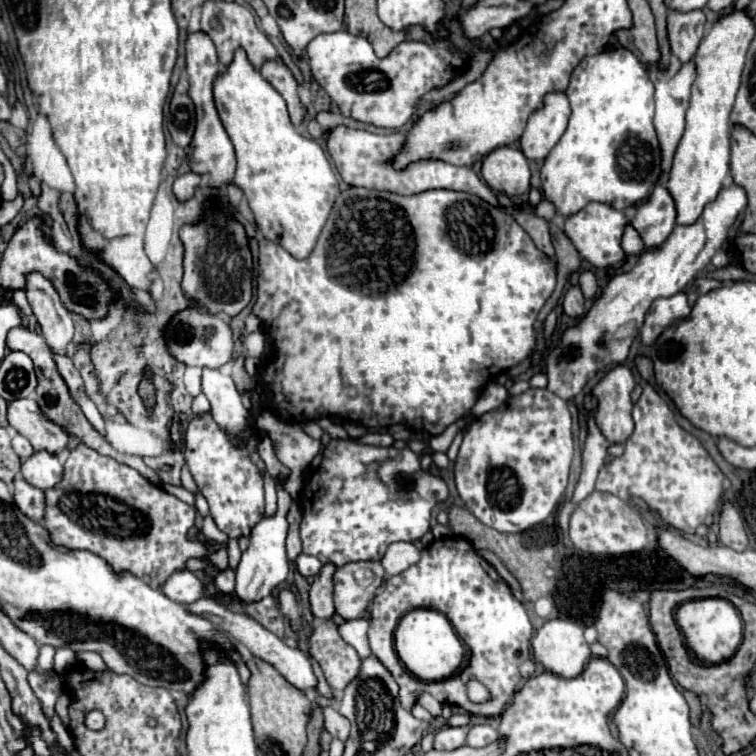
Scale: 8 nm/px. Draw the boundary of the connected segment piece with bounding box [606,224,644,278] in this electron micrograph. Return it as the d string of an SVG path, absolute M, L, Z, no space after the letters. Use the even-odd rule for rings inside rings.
M626 224L624 228L624 234L622 234L622 240L620 240L620 246L624 250L624 264L622 266L616 266L616 268L608 268L608 276L616 276L616 274L622 274L622 272L628 272L636 266L640 254L644 252L644 240L640 238L638 230L632 226L632 224Z

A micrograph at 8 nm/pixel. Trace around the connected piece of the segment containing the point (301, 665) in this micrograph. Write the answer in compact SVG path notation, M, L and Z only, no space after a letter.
M200 598L192 604L186 606L186 610L190 614L196 614L196 616L202 616L206 620L210 620L212 624L216 624L220 630L224 630L226 634L230 634L230 638L242 646L246 646L256 658L272 664L292 686L296 686L298 690L302 692L312 692L316 688L316 676L312 672L312 664L310 660L296 648L290 648L286 642L282 642L282 638L274 636L270 630L266 630L264 626L260 626L254 618L246 616L246 614L238 614L238 612L230 612L226 610L222 604L218 604L216 600L212 598Z

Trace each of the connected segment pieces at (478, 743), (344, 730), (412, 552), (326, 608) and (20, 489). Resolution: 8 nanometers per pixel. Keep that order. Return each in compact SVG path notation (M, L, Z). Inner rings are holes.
M482 724L482 726L472 726L470 728L466 744L472 746L472 748L482 748L486 744L492 744L496 738L498 738L498 732L492 726Z
M326 706L324 708L324 728L334 736L340 738L342 742L348 738L350 734L350 722L348 718L344 718L334 706Z
M394 542L388 546L382 566L388 576L394 576L420 560L420 550L412 542Z
M324 564L322 570L314 576L314 582L310 586L310 606L316 618L330 618L334 614L334 600L332 600L334 570L336 570L334 564Z
M20 474L12 480L14 484L14 502L22 514L26 514L34 522L42 522L42 500L44 492L30 486Z

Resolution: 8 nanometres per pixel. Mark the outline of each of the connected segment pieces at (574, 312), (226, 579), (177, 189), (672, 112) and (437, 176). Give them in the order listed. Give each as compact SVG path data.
M572 286L566 296L564 296L564 312L566 316L570 318L582 318L584 316L584 296L582 296L582 290L580 286Z
M222 570L218 576L214 576L214 586L224 592L224 594L232 594L234 592L234 570Z
M196 172L180 174L176 178L176 182L174 182L174 194L176 194L176 198L178 200L188 200L194 194L196 186L200 186L200 180L202 180L202 176L196 174Z
M694 60L682 64L682 68L678 70L678 74L674 78L658 76L657 70L653 66L649 67L648 74L655 87L654 128L656 128L656 134L658 134L658 140L660 140L660 152L662 152L658 182L666 184L668 172L670 172L670 164L672 164L672 158L674 158L674 152L676 152L676 146L678 146L678 142L682 138L682 132L684 132L684 114L686 114L688 100L690 100L690 86L692 86L692 82L696 78L696 64L694 64Z
M336 126L328 134L328 152L330 152L342 180L350 186L386 190L386 192L394 192L394 194L402 194L402 196L412 196L412 194L434 190L434 188L446 188L446 190L470 192L470 194L480 196L482 200L498 206L494 192L468 166L454 166L454 164L446 164L440 160L418 160L418 162L410 162L402 170L396 170L392 166L392 162L398 156L398 152L402 150L404 142L406 142L406 136L400 132L372 134L366 130L352 130L346 126Z

